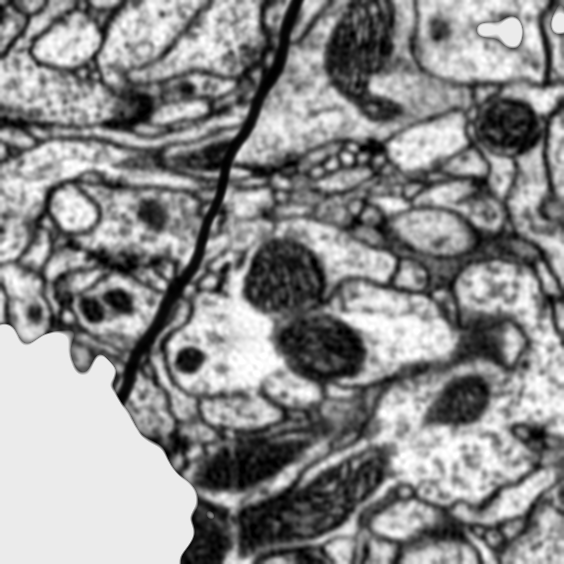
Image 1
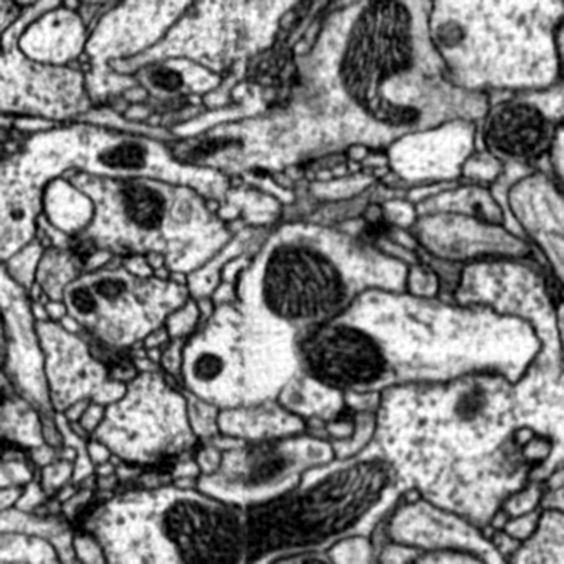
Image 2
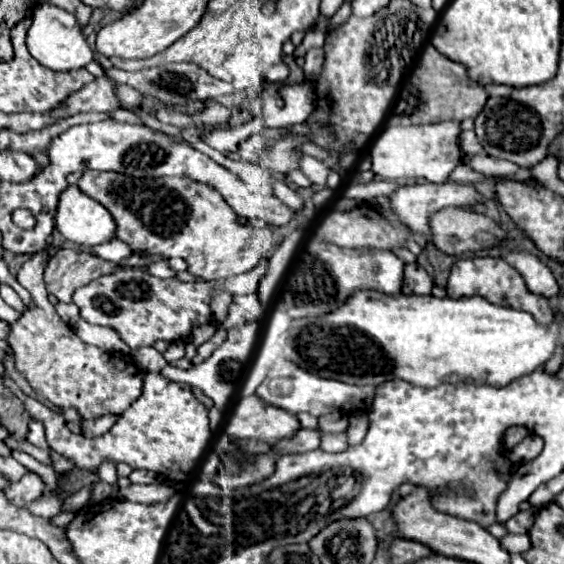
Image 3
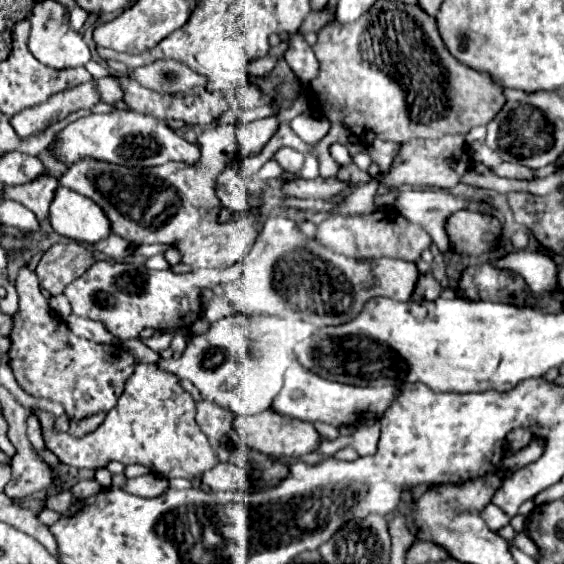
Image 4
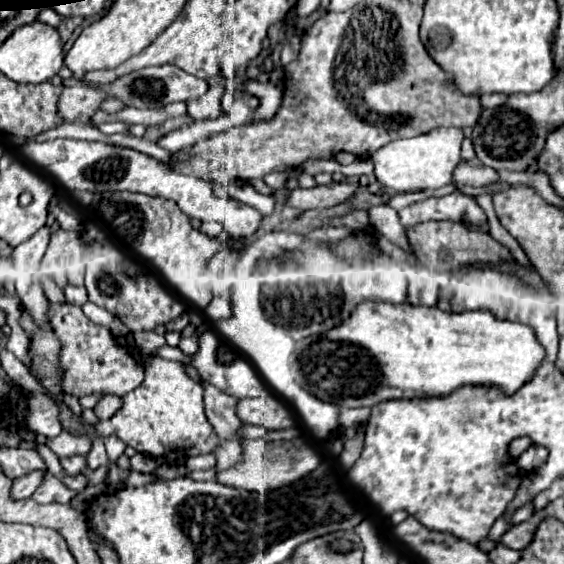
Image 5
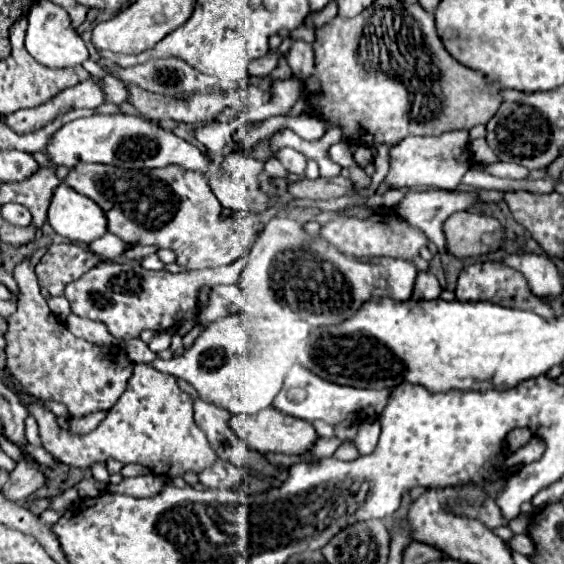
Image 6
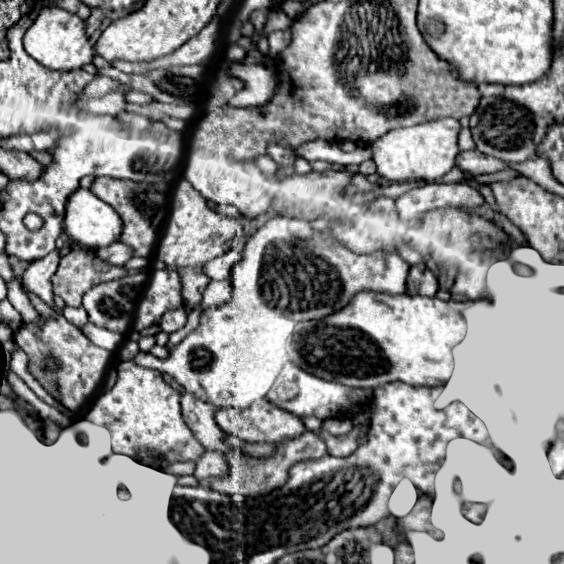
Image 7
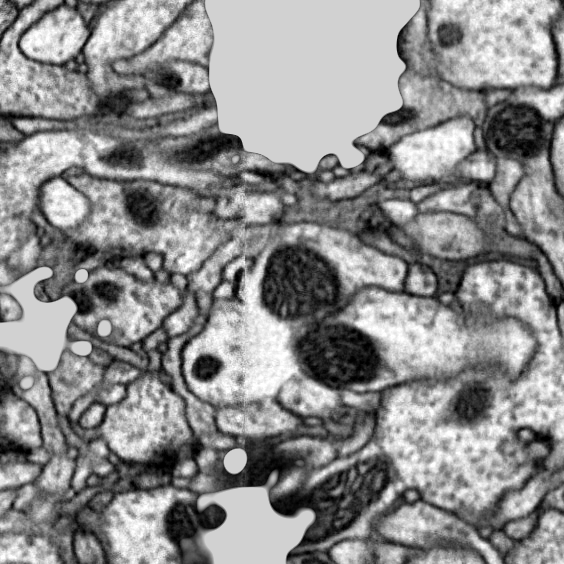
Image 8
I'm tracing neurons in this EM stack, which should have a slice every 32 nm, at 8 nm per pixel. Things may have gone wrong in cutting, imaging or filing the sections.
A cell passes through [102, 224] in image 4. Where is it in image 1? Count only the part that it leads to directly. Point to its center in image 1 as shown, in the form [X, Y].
[70, 207]

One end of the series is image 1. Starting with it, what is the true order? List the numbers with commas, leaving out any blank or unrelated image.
1, 8, 2, 5, 7, 3, 6, 4

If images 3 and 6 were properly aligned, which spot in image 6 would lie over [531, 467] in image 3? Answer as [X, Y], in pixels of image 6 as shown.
[533, 468]

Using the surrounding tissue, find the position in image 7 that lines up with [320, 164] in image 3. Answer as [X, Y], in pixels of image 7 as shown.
[284, 148]

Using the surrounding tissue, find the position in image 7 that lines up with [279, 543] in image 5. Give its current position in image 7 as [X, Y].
[257, 554]

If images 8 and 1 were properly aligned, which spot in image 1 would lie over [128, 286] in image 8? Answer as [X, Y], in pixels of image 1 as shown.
[143, 294]

